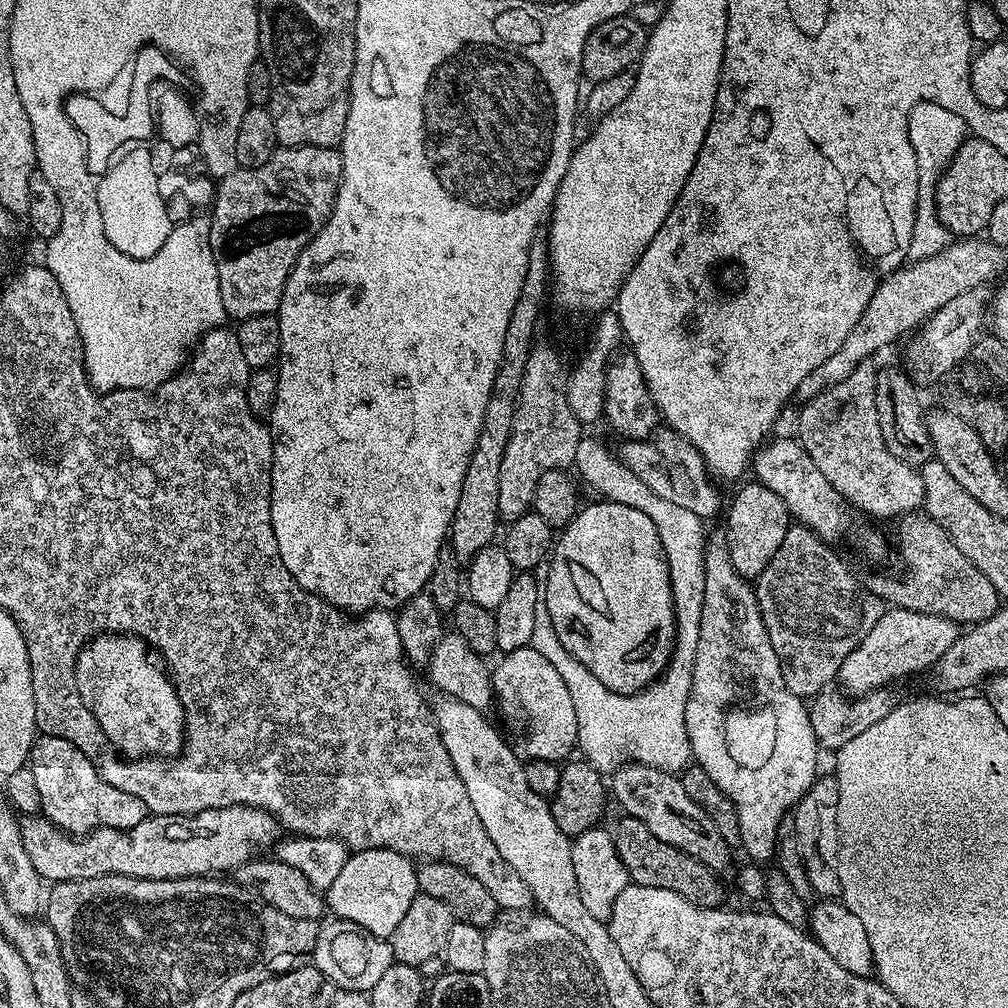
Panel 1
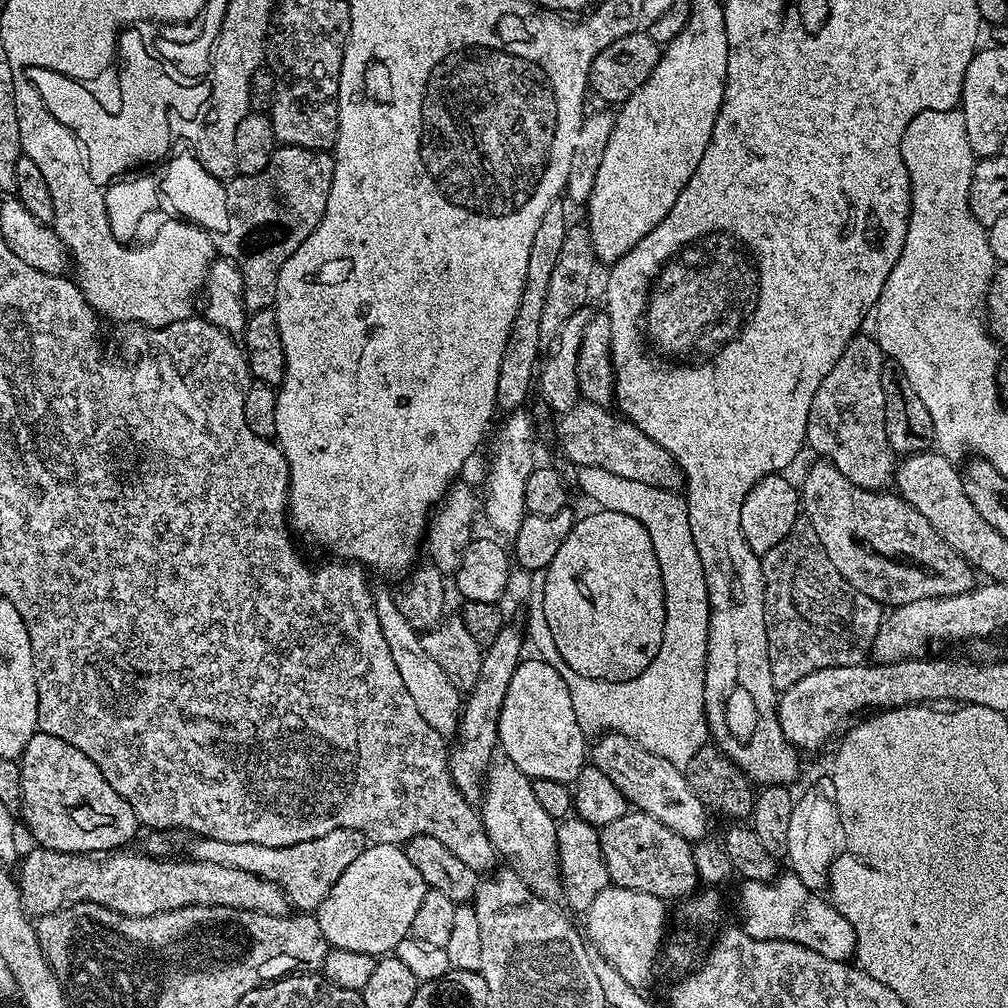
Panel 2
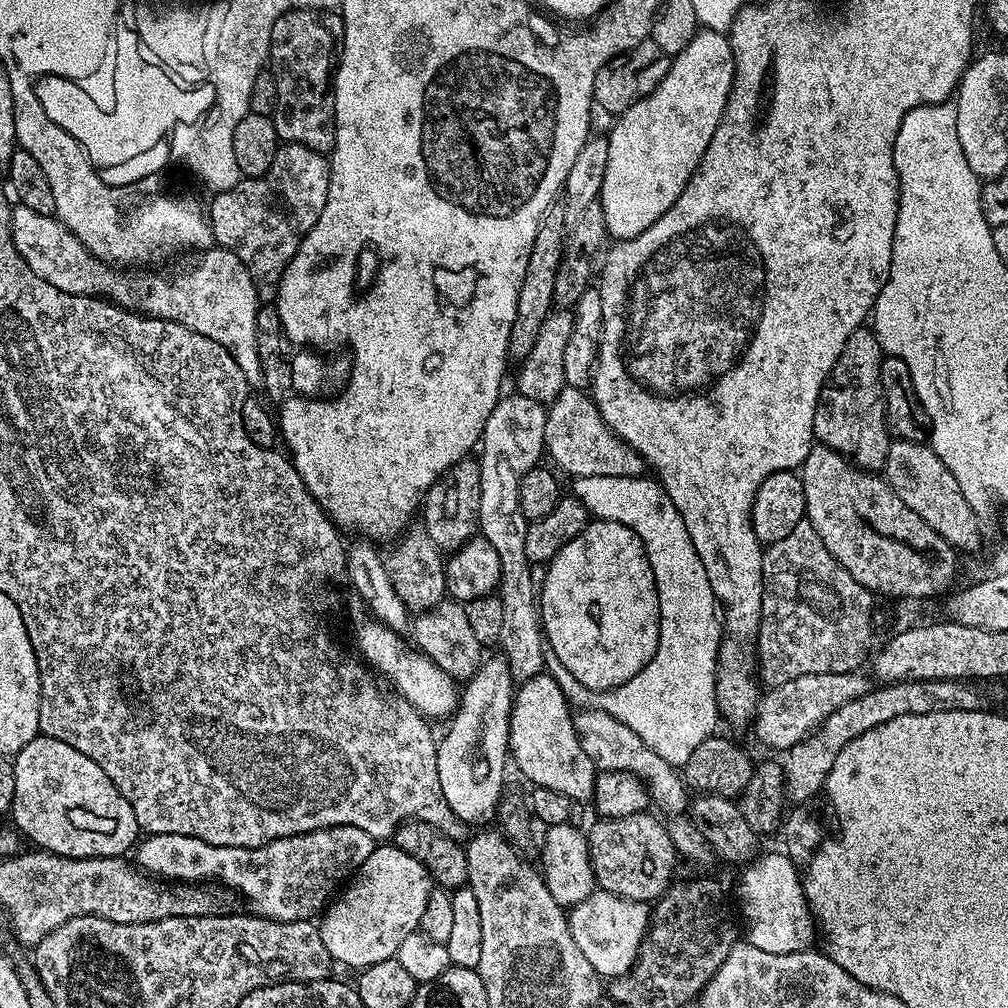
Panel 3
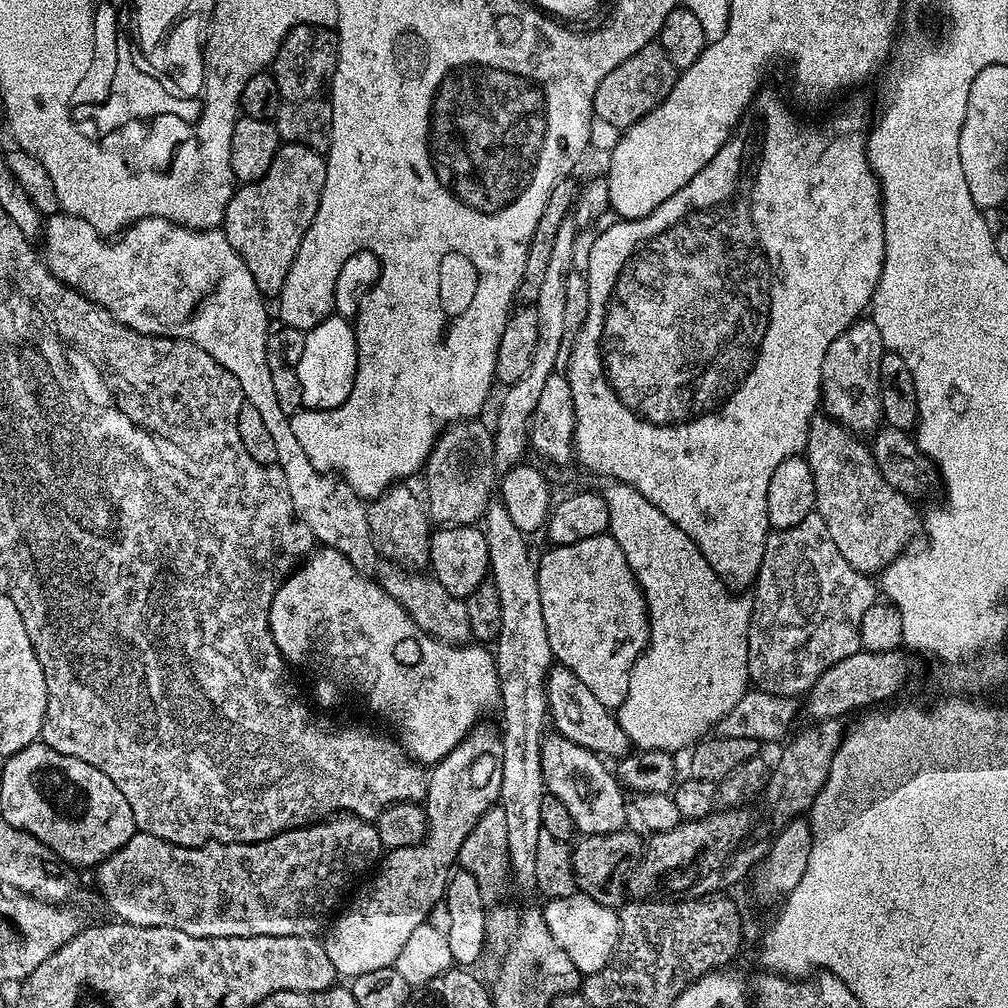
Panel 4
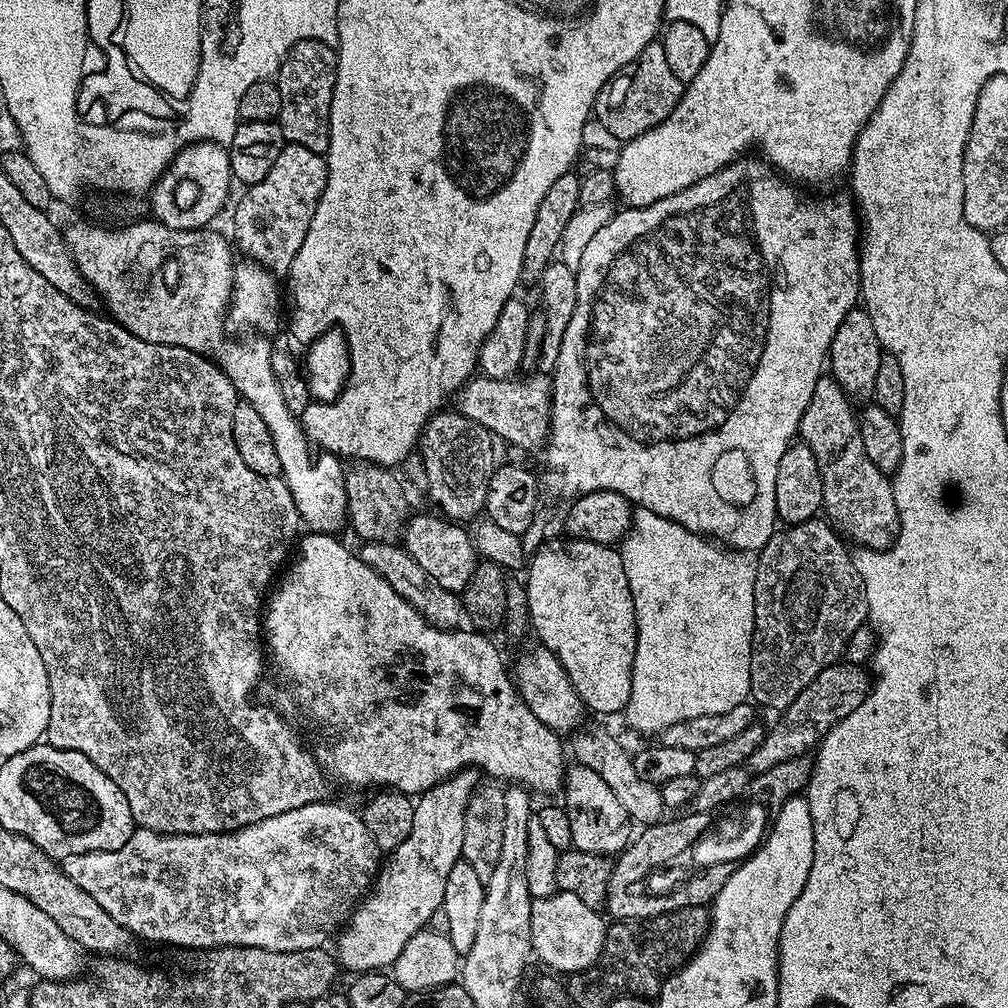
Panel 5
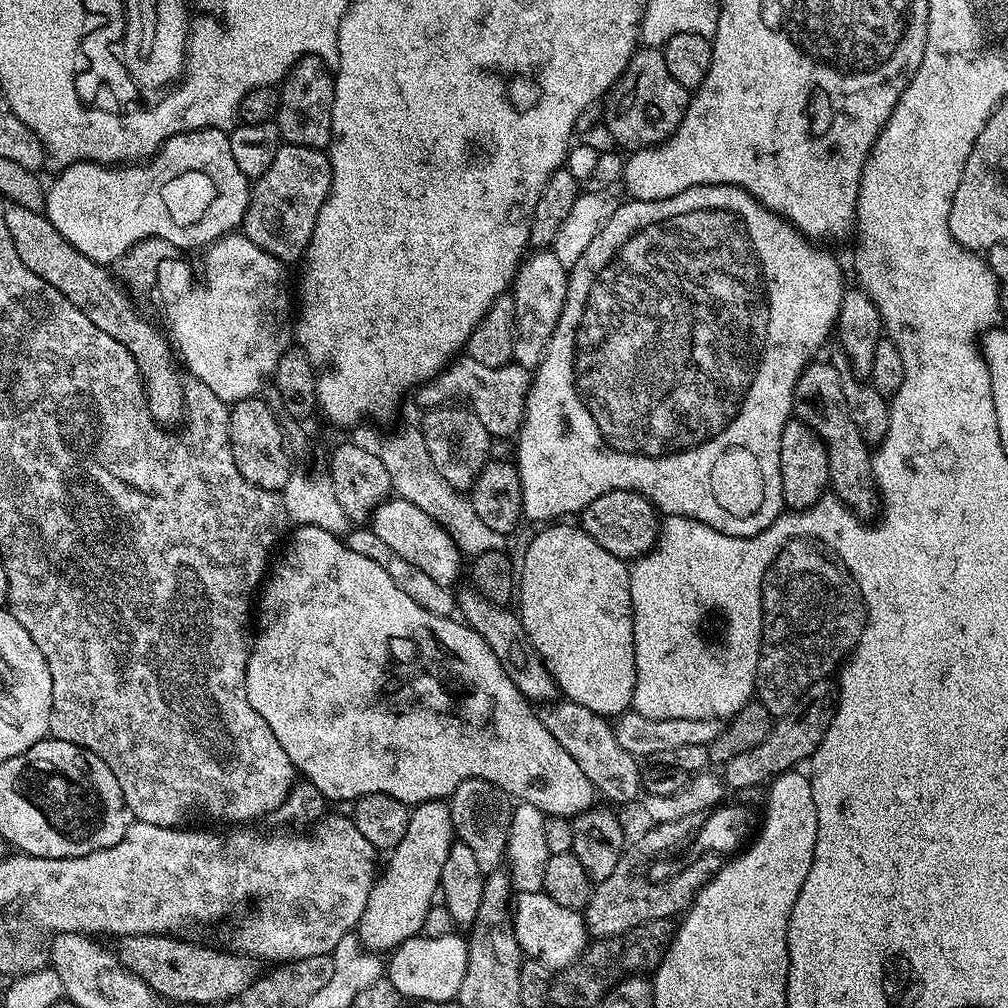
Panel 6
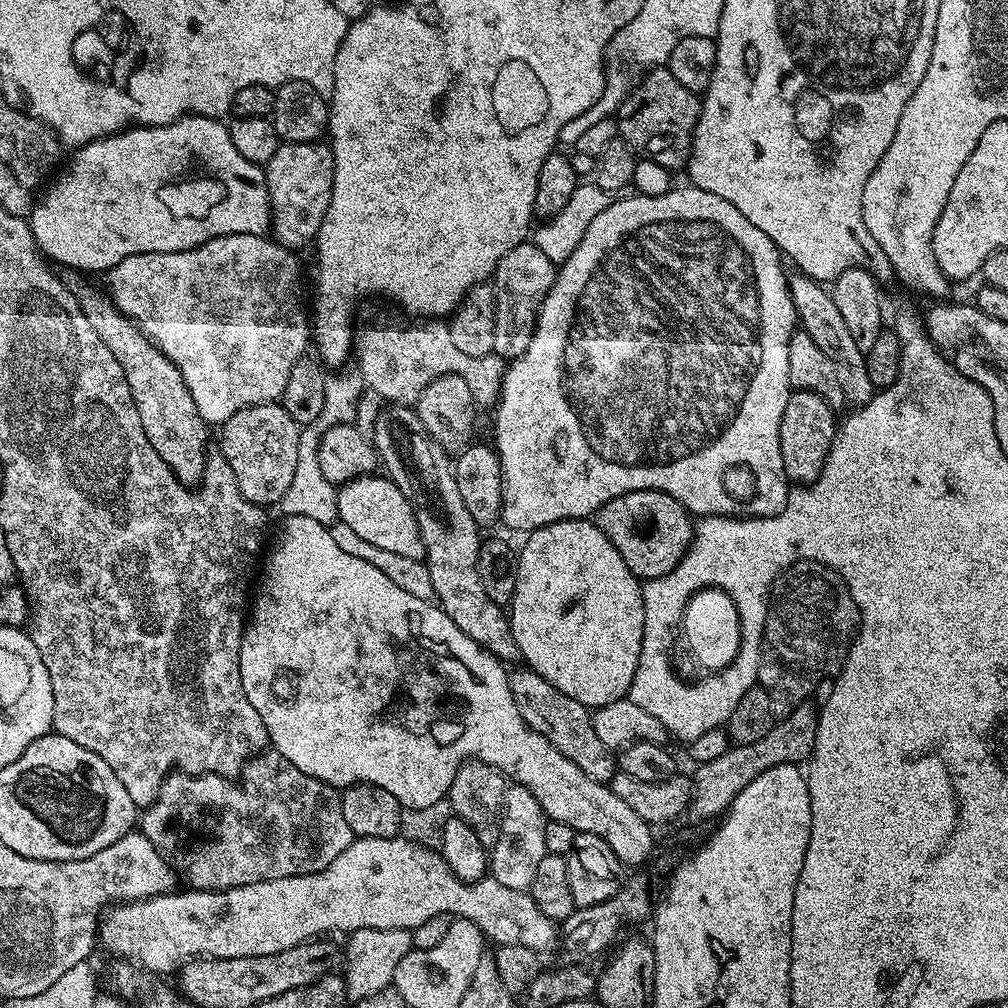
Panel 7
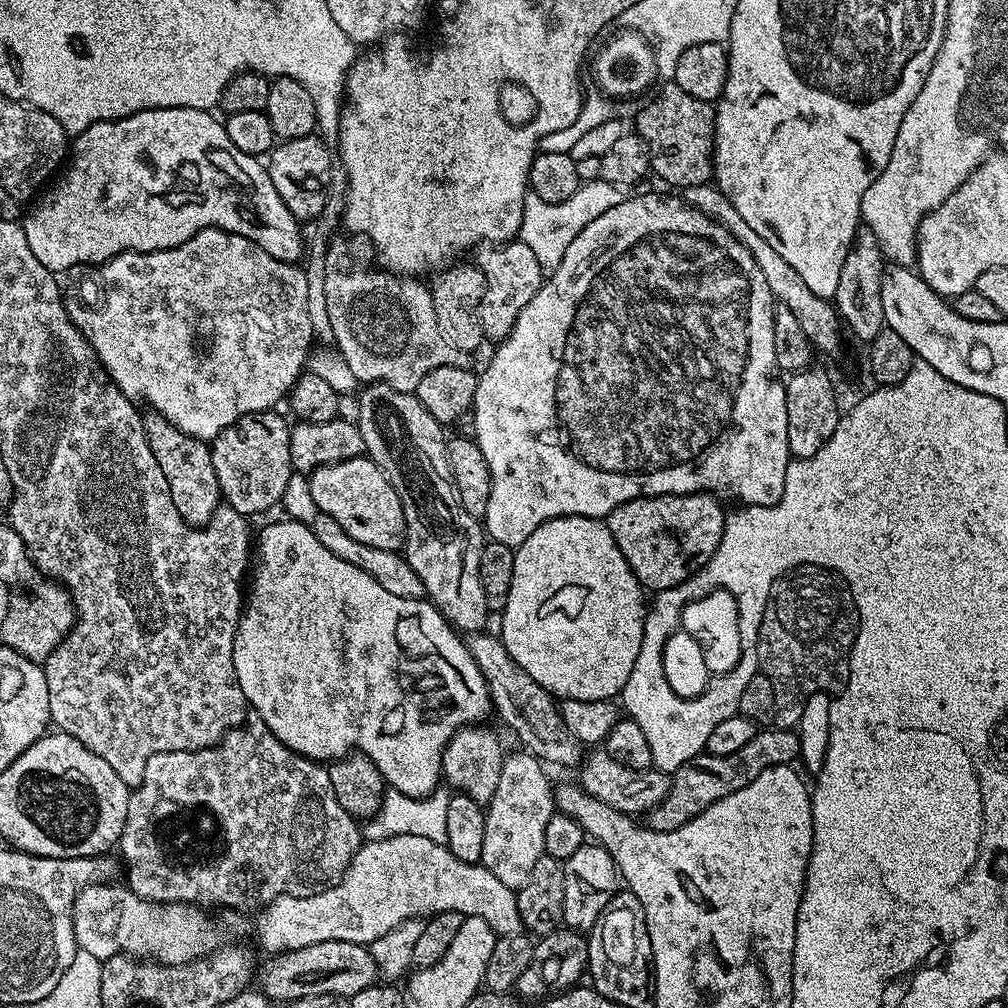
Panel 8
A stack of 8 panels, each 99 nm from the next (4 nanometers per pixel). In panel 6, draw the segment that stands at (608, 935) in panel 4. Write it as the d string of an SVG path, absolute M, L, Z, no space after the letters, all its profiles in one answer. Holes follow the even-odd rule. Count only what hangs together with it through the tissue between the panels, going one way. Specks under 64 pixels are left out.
M543 890L519 893L514 900L510 923L520 943L521 953L527 959L542 962L553 970L570 966L590 943L590 933L584 925L583 915L575 908L567 908L554 902Z

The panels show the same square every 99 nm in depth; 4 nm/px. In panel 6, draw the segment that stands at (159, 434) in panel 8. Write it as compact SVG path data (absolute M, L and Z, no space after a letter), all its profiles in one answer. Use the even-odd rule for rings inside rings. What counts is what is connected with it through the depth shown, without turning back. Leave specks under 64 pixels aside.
M9 203L7 207L2 214L6 218L6 230L10 230L10 238L14 238L14 250L18 250L18 258L22 258L22 262L26 262L26 266L34 270L38 278L50 282L54 290L70 298L70 302L74 302L74 306L78 306L78 310L82 310L82 314L86 314L86 318L90 318L98 330L110 334L110 338L118 338L118 342L130 350L144 377L148 412L153 420L164 426L172 426L168 425L172 423L179 425L184 415L185 385L180 384L180 376L176 373L178 360L165 335L163 338L132 309L127 298L116 289L117 283L113 275L107 273L105 265L94 263L86 258L86 254L70 246L70 242L66 242L66 238L54 230L43 212L26 210L26 206L21 204Z

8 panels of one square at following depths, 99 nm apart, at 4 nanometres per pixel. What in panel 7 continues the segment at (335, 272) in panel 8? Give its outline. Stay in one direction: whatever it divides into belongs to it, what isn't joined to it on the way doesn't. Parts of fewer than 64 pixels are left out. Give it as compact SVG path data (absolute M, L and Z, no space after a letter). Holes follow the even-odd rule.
M430 318L412 322L412 325L384 324L372 326L357 333L354 342L354 356L358 358L357 369L363 376L365 387L384 398L387 403L414 406L426 386L446 374L458 374L465 379L466 386L474 396L477 405L493 407L499 400L501 383L507 368L507 361L496 353L472 358L465 354L451 340L449 323Z

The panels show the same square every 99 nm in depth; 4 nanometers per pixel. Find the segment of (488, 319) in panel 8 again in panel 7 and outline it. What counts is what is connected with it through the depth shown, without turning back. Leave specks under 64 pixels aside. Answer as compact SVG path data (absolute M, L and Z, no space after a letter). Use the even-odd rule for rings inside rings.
M534 242L514 246L502 262L498 262L494 273L496 309L494 310L494 353L504 361L511 362L526 354L530 338L534 338L536 316L540 313L546 294L556 281L557 265L552 263Z

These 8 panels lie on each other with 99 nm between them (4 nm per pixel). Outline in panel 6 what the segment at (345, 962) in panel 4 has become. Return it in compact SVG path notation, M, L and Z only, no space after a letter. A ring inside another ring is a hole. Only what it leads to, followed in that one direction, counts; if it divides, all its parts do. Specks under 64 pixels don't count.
M427 800L425 804L417 804L409 811L406 834L396 848L391 849L388 869L372 885L370 898L366 902L366 910L358 925L358 935L371 951L377 954L395 950L400 944L423 929L426 914L432 909L440 891L442 866L446 866L446 854L450 854L454 843L452 831L452 810L444 800Z

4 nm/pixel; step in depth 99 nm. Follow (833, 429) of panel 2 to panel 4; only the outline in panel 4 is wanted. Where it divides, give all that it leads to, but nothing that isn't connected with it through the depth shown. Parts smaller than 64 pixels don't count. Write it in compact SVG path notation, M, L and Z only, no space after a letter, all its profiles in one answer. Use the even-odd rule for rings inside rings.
M861 318L842 330L842 334L834 338L834 342L830 342L826 358L822 358L820 395L823 411L850 432L872 434L881 427L880 363L885 351L878 326L874 326L871 318Z

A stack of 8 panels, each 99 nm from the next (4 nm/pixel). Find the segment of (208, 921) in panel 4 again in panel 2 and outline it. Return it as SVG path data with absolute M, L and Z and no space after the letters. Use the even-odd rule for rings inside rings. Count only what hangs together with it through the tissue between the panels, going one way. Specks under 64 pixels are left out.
M349 828L330 830L330 834L322 834L322 838L314 838L310 842L298 842L289 848L267 848L257 844L227 844L217 840L200 838L195 841L195 859L209 860L219 864L229 864L247 872L253 872L267 880L280 885L288 897L291 907L296 910L315 910L330 894L334 882L342 878L346 866L362 854L366 846L364 836Z

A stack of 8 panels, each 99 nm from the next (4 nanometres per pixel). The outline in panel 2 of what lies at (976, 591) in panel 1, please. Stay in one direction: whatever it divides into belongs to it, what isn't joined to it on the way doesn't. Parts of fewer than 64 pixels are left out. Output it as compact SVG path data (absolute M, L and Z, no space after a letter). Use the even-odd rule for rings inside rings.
M816 462L799 485L802 512L814 526L827 557L850 585L884 606L899 606L926 598L946 598L970 591L974 569L936 533L934 526L892 490L863 488L846 478L833 464Z

